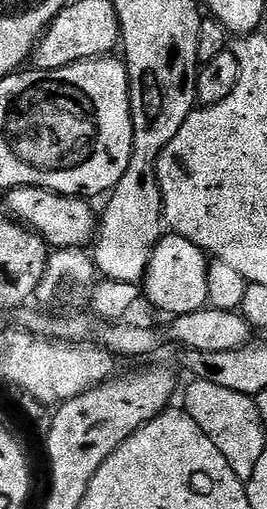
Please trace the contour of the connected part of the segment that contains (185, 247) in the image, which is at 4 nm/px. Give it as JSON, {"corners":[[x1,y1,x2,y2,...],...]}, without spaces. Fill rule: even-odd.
{"corners":[[161,234,144,271,143,298,149,299,158,310,165,311,168,317,200,311,208,306,209,262,209,256,201,247,194,245,194,241,186,241,186,237,181,235]]}

